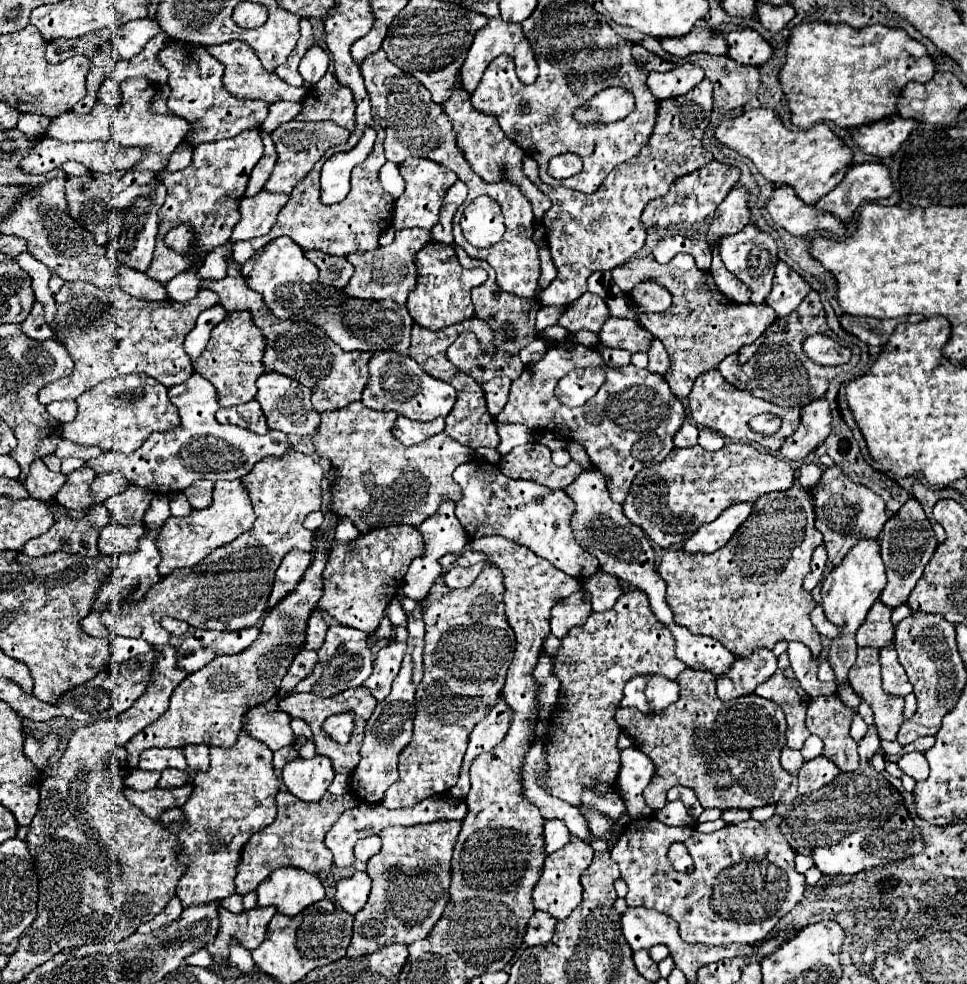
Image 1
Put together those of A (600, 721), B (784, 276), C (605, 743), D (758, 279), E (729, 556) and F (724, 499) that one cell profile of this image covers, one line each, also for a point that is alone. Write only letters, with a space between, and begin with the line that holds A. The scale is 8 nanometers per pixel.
A C
B
D
E
F

